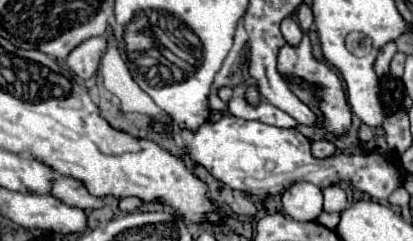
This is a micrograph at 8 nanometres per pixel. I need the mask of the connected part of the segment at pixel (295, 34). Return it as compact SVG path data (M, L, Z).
M286 17L286 19L282 21L282 35L284 35L284 39L286 39L288 45L298 47L298 43L300 43L300 39L302 39L302 29L298 27L298 23L296 23L294 19Z

